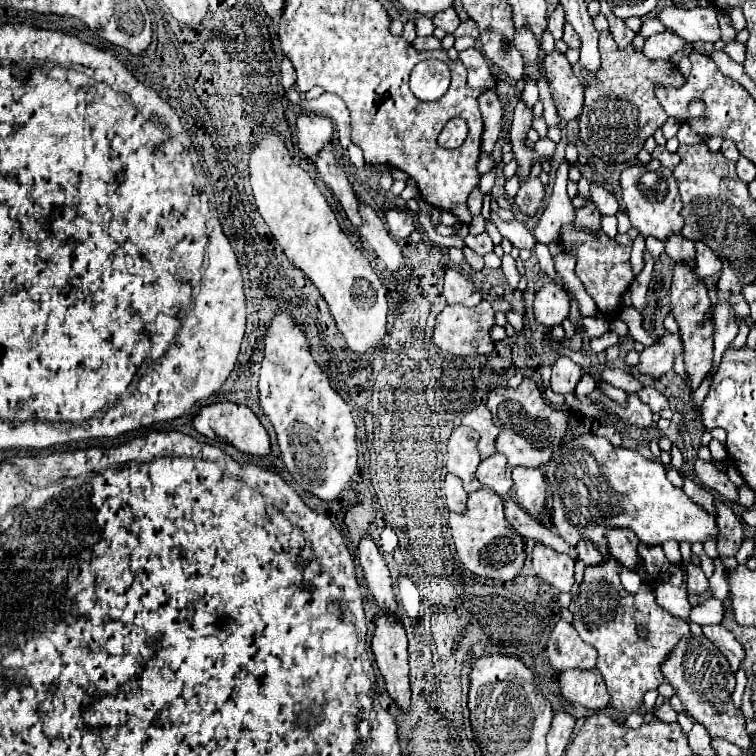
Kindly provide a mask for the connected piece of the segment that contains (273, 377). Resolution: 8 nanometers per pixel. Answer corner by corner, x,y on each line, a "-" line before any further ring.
276,312
274,322
270,324
264,338
264,357
261,361
258,377
260,406
268,420
274,424
278,446
282,458
294,480
302,490
316,494
320,500
334,500
346,488
355,473
358,460
356,423
351,410
342,396
332,390
330,382
322,382
322,368
316,364
310,352
310,344
304,338
304,330
294,326
292,320

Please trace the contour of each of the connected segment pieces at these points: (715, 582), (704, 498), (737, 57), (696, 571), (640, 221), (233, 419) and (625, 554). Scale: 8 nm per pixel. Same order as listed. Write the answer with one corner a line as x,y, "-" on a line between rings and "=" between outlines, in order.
720,557
713,559
714,565
717,567
717,574
714,574
709,579
709,585
712,594
715,598
719,599
722,603
726,599
729,592
729,585
725,579
725,571
=
684,476
684,492
686,492
696,504
704,506
710,514
714,514
714,496
712,496
708,490
704,490
702,486
698,486
696,482
692,482
690,478
686,478
686,476
=
736,39
725,45
724,51
736,62
742,64
746,57
746,45
=
690,564
688,566
688,592
692,596
698,596
698,594
702,594
706,590
708,590
708,578
704,576
702,568
=
652,160
646,166
630,166
622,172
620,186
622,186
622,200
624,200
626,212
630,216
630,224
644,238
654,236
654,238
666,242
668,236
680,234
682,202
680,202
680,194
676,188
676,180
668,168
660,166
656,160
=
232,402
210,404
210,406
202,408
196,414
194,426
206,438
210,438
210,440
224,440
224,442
236,446
240,452
258,454
260,458
266,458
270,454
270,436
268,436
266,428
260,424
260,420
254,416
254,412
248,406
238,406
238,404
232,404
=
608,528
604,532
606,544
610,554
628,570
634,570
638,564
638,538
632,530
628,528

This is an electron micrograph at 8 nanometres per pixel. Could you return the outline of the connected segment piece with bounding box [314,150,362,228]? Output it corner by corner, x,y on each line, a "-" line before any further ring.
322,150
316,156
314,164
316,164
319,177
339,201
346,216
348,216
348,220
352,222
352,226
360,228
362,218
360,218
360,212
358,212
358,198
356,198
352,184
346,178
346,172
336,162
334,154
328,152
328,150

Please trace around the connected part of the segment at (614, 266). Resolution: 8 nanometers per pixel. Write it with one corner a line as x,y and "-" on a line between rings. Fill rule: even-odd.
588,200
584,206
576,208
574,216
576,216
574,222
562,226
560,242
562,242
564,250
570,252
576,258
576,274
582,280
588,294
594,298
598,310
604,316
614,318
614,314
622,306
624,292
628,290
628,286
634,280
632,264
630,264
630,248
616,244
612,238
608,238
602,232
602,228
600,228
602,214
600,214
600,210
596,208
594,202

